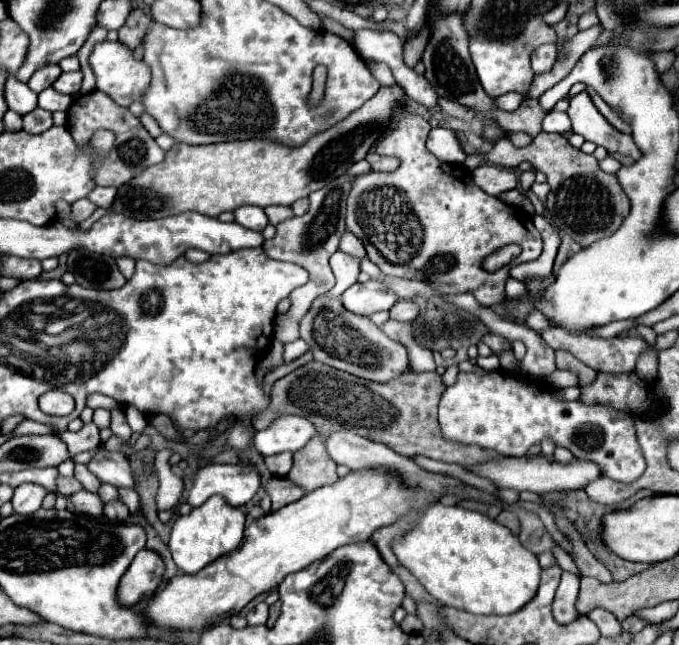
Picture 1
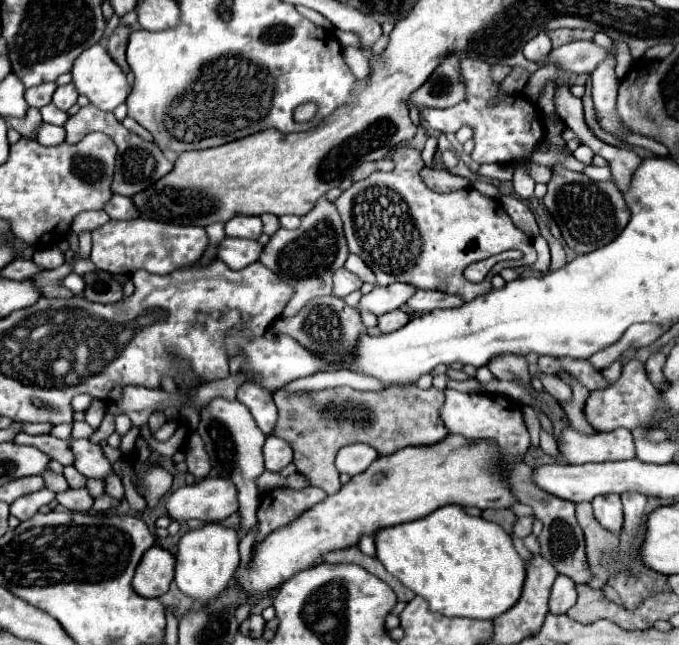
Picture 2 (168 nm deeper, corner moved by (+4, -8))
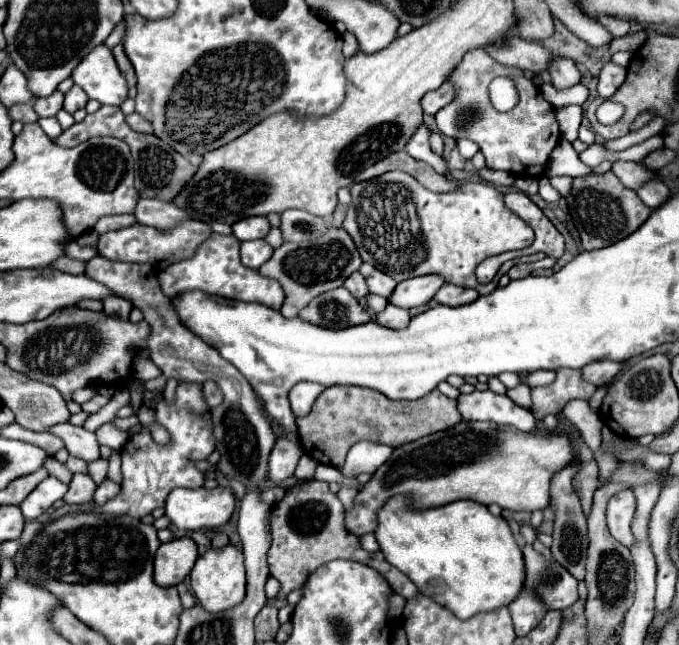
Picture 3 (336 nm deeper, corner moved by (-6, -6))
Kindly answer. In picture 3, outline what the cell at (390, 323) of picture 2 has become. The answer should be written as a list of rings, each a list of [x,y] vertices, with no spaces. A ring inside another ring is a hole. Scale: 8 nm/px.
[[[388,303],[382,313],[378,313],[378,323],[384,327],[390,327],[390,329],[404,329],[408,325],[408,321],[410,321],[410,313],[392,303]]]

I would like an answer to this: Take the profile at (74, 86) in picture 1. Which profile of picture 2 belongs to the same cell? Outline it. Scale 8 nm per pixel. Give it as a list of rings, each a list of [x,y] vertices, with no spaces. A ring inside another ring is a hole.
[[[68,83],[68,85],[62,85],[62,87],[58,87],[58,89],[54,91],[52,103],[54,103],[58,109],[68,111],[68,109],[76,103],[76,99],[78,99],[78,91],[76,91],[76,87],[74,87],[72,83]]]

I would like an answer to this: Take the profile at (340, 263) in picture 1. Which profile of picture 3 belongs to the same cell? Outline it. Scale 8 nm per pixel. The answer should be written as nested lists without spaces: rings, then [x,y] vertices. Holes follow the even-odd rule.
[[[352,273],[346,281],[344,281],[344,287],[356,297],[356,299],[362,299],[366,297],[370,291],[368,291],[368,285],[364,281],[364,277],[360,273]]]

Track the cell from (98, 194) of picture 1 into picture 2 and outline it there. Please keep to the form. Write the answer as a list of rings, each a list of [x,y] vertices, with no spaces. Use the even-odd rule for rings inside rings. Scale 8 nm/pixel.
[[[112,195],[110,203],[106,203],[104,211],[110,215],[110,219],[136,219],[136,217],[140,217],[140,213],[132,205],[130,197],[124,197],[124,195]]]

